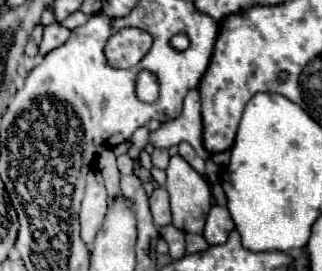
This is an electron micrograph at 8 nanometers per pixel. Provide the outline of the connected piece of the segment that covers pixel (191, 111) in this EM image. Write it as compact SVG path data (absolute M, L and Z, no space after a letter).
M192 89L186 94L184 108L178 118L164 122L158 130L150 132L150 144L154 148L170 148L180 142L192 144L196 154L204 160L210 156L202 146L202 110L198 89Z

